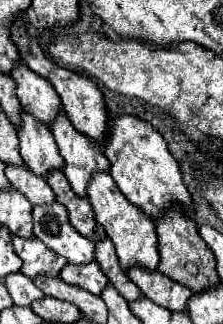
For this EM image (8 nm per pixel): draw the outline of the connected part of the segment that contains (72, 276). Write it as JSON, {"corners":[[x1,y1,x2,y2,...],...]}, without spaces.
{"corners":[[95,262,85,266,67,264,61,270,61,280,65,280,71,286,79,286,91,294,101,294,103,288,109,284,109,280,105,278,105,274,101,274,101,268]]}

